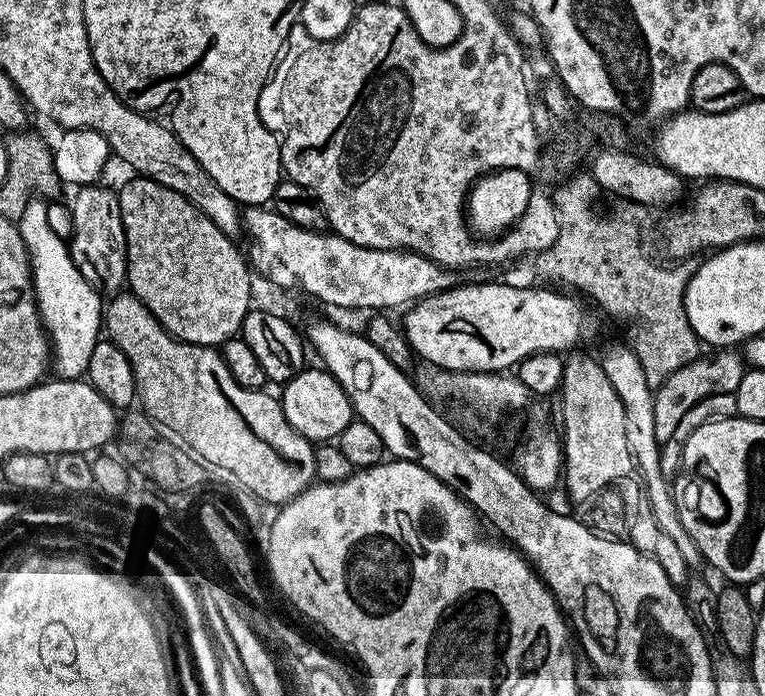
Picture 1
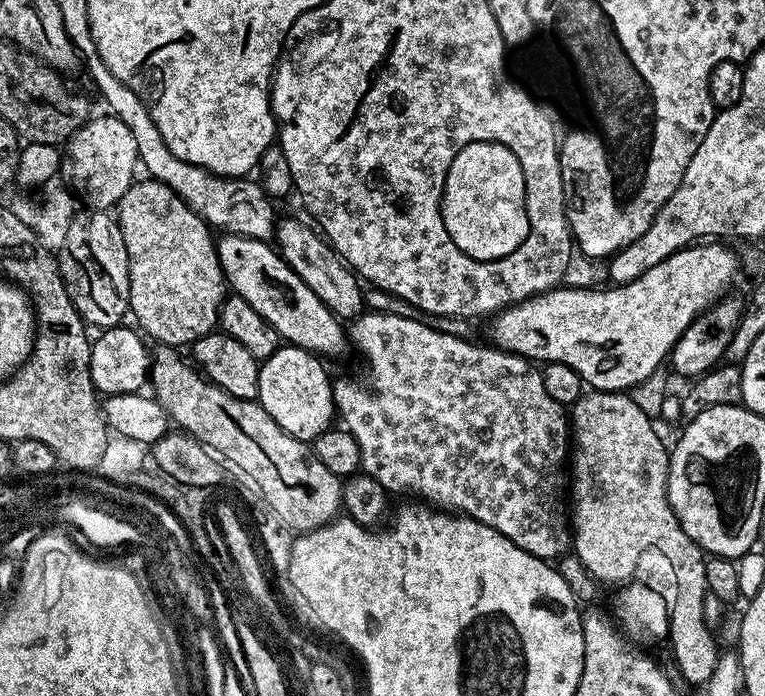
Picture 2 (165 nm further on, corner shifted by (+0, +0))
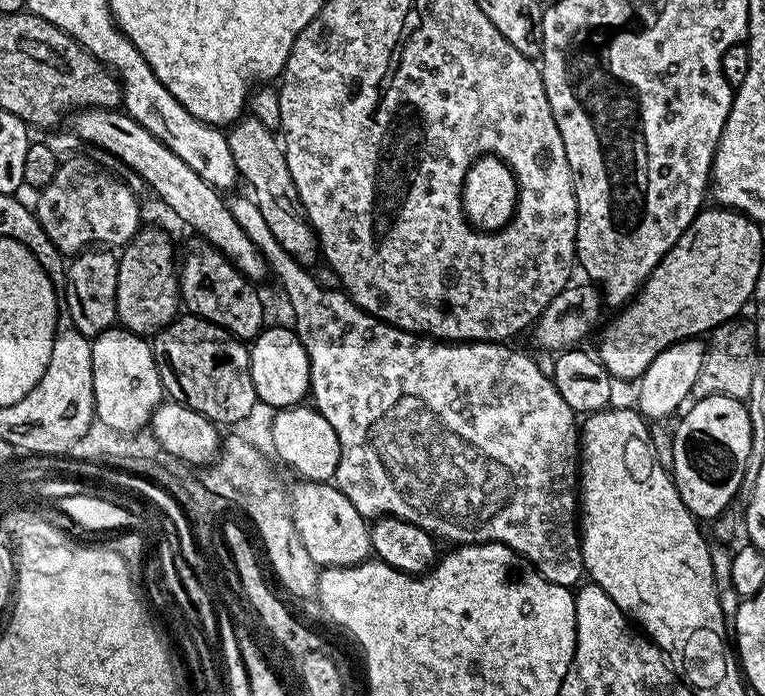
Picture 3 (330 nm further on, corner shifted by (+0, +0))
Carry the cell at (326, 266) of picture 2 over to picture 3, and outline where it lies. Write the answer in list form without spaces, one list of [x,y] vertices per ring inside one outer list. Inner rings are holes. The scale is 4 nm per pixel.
[[[248,114],[231,125],[226,132],[230,155],[234,158],[236,175],[241,181],[248,183],[247,191],[255,200],[258,210],[262,210],[262,218],[266,218],[266,226],[270,226],[270,234],[301,265],[312,266],[318,260],[318,241],[316,231],[304,213],[304,207],[298,194],[298,186],[294,186],[294,178],[290,174],[290,166],[284,157],[284,145],[273,129],[262,126],[262,122],[254,115]]]

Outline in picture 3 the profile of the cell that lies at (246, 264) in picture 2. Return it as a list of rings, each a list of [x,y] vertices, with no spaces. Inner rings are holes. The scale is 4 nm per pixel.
[[[90,108],[71,117],[72,128],[80,140],[117,156],[132,172],[137,172],[152,187],[152,192],[181,220],[193,228],[195,235],[201,240],[209,240],[212,247],[225,256],[239,272],[248,280],[260,282],[263,276],[269,275],[268,266],[264,263],[264,255],[250,242],[250,238],[234,222],[228,209],[228,201],[217,189],[211,188],[174,150],[162,146],[150,130],[138,126],[134,118],[130,118],[123,110],[110,108]],[[221,196],[221,197],[220,197]]]

